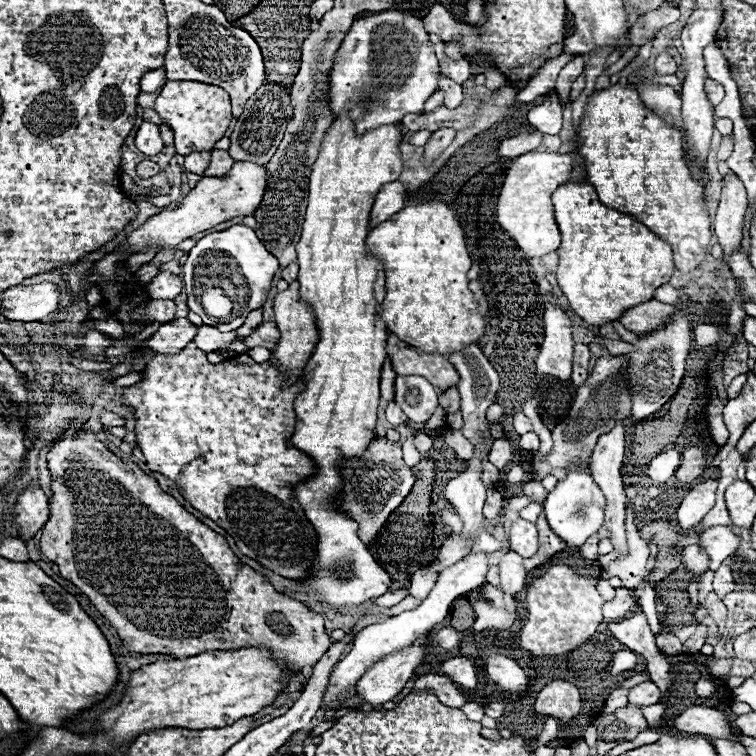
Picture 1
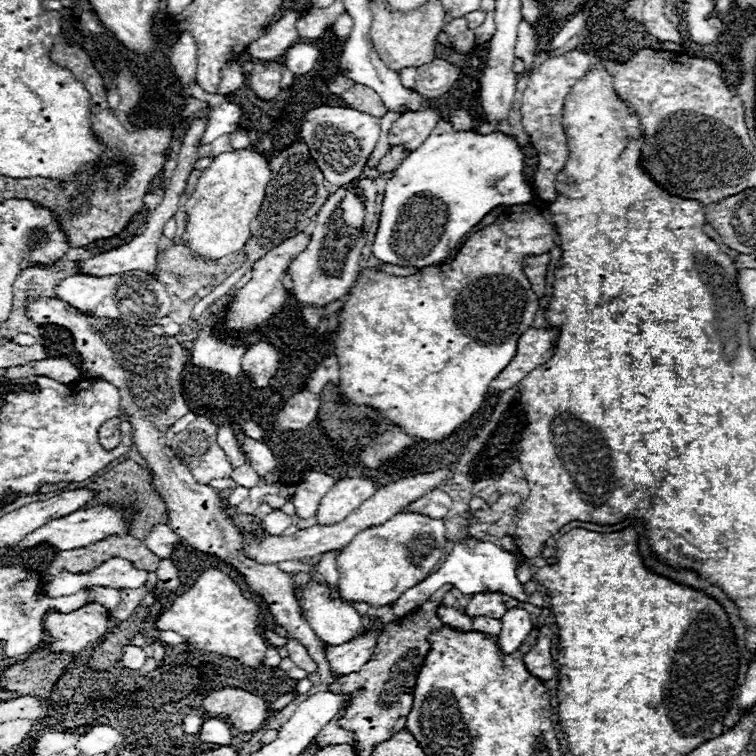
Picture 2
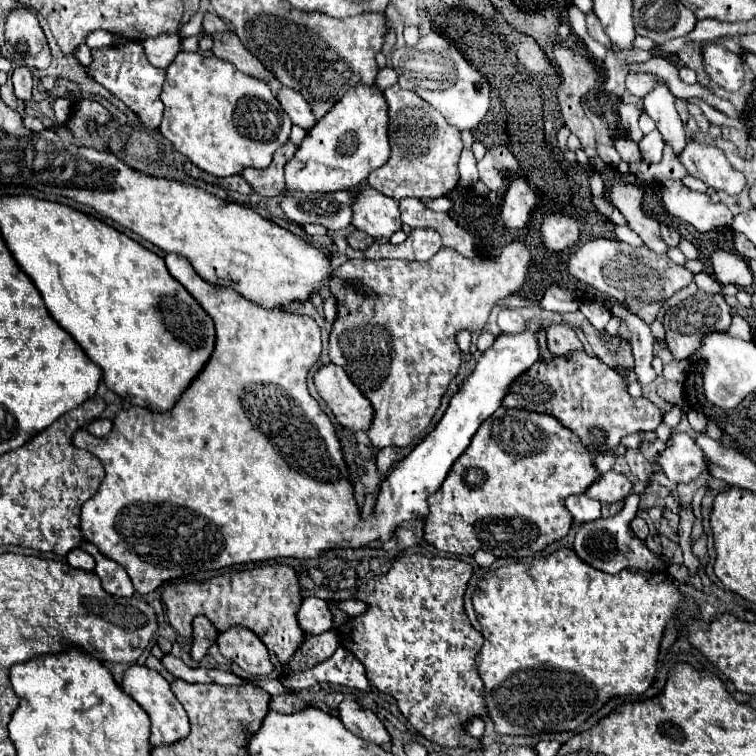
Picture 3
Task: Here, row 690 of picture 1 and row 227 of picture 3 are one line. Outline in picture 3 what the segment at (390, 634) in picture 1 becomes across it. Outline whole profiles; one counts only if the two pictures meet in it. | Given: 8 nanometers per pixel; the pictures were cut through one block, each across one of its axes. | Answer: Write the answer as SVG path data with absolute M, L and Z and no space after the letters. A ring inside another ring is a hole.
M346 190L338 192L286 192L280 208L296 224L316 222L326 230L342 230L352 220L352 198Z

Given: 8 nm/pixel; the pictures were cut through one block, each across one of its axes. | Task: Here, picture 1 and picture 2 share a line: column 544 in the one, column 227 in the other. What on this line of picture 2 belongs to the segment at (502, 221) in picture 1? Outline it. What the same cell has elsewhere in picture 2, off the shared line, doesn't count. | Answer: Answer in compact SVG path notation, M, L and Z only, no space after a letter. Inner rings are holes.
M252 148L224 152L198 178L196 190L186 202L188 230L184 240L188 246L208 260L238 252L250 238L250 222L256 218L266 196L268 180L272 178L270 162Z

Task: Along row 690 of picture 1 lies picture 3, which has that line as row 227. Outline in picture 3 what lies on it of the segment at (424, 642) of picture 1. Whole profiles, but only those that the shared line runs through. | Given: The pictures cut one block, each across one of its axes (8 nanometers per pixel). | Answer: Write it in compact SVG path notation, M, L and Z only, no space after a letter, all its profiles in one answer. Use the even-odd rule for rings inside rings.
M362 182L356 188L348 188L354 196L354 220L352 224L370 234L376 240L388 240L396 230L400 230L400 210L398 200L384 196L370 184Z

